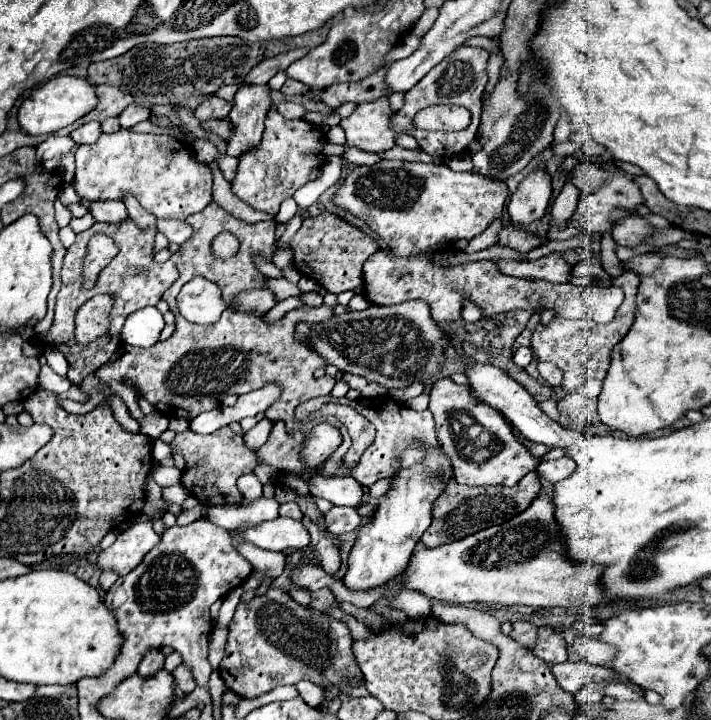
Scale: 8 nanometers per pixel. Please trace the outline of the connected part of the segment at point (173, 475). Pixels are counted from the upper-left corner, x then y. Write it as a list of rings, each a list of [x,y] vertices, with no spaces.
[[[159,465],[153,474],[154,481],[166,488],[180,483],[181,471],[175,466]]]

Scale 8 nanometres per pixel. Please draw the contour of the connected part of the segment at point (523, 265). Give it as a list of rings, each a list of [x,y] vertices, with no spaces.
[[[551,252],[533,262],[519,262],[519,260],[495,260],[497,268],[503,274],[523,276],[523,278],[541,278],[549,282],[567,282],[571,278],[573,266],[563,258],[561,252]]]

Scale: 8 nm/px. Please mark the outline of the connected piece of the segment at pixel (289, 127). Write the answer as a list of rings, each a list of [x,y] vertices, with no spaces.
[[[273,108],[265,118],[265,132],[259,148],[253,148],[251,152],[243,152],[243,156],[239,156],[237,176],[233,178],[233,192],[251,208],[275,216],[283,200],[291,198],[303,184],[321,176],[325,166],[325,154],[321,152],[321,148],[325,146],[325,142],[325,134],[317,126],[309,124],[307,120],[287,120]]]

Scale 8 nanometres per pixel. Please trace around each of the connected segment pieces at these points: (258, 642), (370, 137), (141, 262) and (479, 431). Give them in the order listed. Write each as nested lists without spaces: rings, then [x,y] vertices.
[[[269,586],[265,594],[237,606],[233,620],[229,622],[229,642],[225,648],[227,656],[221,660],[219,674],[227,682],[227,688],[243,698],[257,698],[277,686],[295,685],[299,680],[309,680],[323,688],[329,688],[331,684],[343,684],[347,678],[351,678],[351,684],[357,684],[361,670],[357,668],[355,656],[347,642],[353,642],[347,624],[315,608],[297,604],[283,588]]]
[[[389,96],[359,104],[349,118],[341,120],[341,128],[347,134],[345,148],[353,146],[365,152],[385,152],[393,148],[399,132],[391,126],[391,116]]]
[[[133,220],[123,222],[123,224],[95,224],[89,230],[77,234],[75,244],[67,250],[67,256],[65,256],[65,258],[69,258],[69,264],[83,264],[85,254],[87,254],[89,238],[97,232],[103,232],[103,234],[111,236],[115,240],[115,246],[119,248],[119,254],[99,272],[95,286],[89,288],[89,294],[85,292],[85,302],[89,298],[93,298],[95,294],[115,294],[115,308],[123,308],[123,322],[125,322],[125,318],[131,312],[135,312],[139,308],[145,308],[145,306],[155,306],[161,300],[163,292],[177,280],[179,271],[171,260],[159,263],[151,258],[153,240],[155,240],[157,230],[143,232],[143,230],[137,228],[137,224]]]
[[[439,378],[437,386],[431,386],[429,410],[437,422],[437,438],[441,442],[441,450],[451,460],[453,478],[459,484],[515,486],[523,476],[537,468],[539,460],[533,458],[521,442],[517,442],[505,416],[495,412],[491,406],[477,402],[471,396],[469,386],[455,384],[451,378]]]

